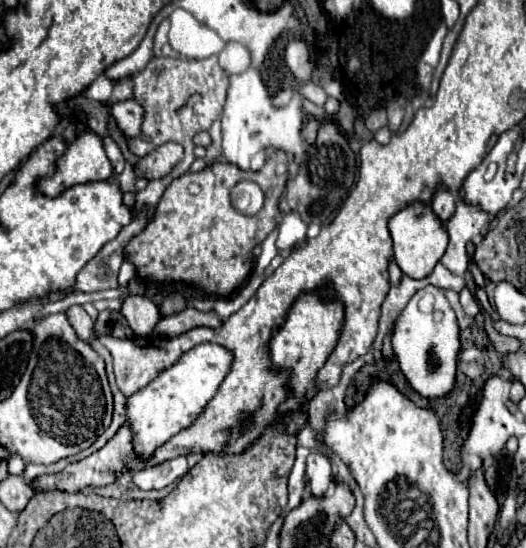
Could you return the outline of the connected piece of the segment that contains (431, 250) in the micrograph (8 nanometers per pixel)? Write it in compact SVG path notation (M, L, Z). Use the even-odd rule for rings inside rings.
M414 200L406 204L402 210L398 210L388 220L388 230L394 240L394 260L400 266L400 270L410 278L428 276L448 246L448 232L442 220L434 214L432 206L422 200Z

